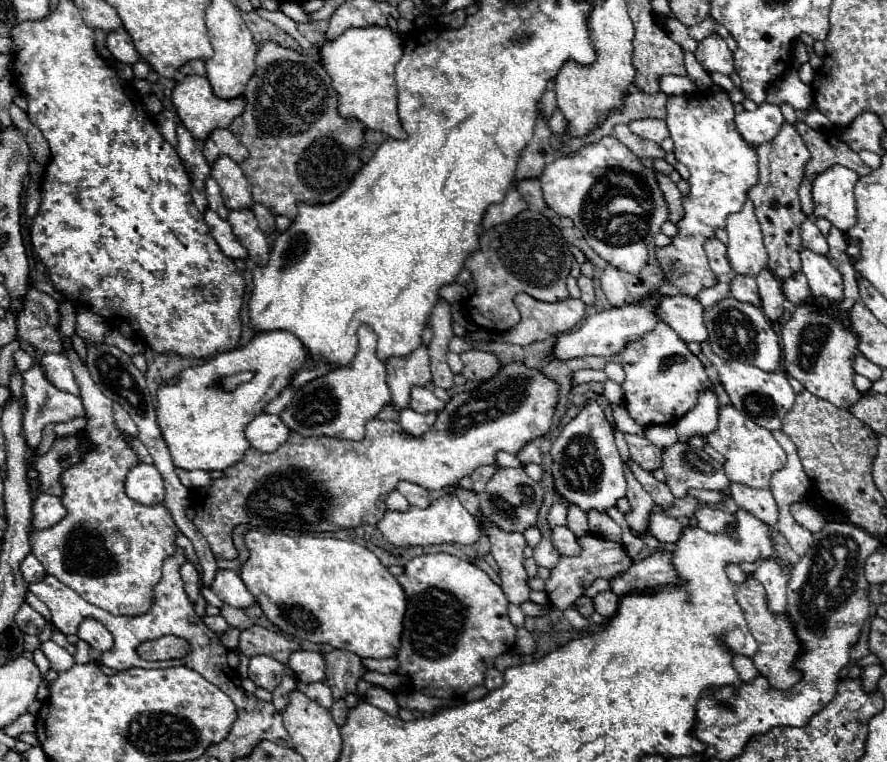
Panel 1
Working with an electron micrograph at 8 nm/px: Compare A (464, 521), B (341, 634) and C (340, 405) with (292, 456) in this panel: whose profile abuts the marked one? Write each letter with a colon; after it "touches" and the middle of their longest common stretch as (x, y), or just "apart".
A: touches (380, 518)
B: touches (312, 533)
C: touches (334, 436)

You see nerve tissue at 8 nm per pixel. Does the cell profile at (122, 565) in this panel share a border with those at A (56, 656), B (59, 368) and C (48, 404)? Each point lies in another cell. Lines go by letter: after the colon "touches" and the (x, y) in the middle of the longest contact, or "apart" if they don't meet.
A: apart
B: touches (72, 372)
C: touches (82, 405)

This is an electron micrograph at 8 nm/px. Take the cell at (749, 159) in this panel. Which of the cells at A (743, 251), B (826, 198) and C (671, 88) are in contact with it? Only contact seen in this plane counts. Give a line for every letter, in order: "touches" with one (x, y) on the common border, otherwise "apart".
A: touches (733, 213)
B: apart
C: touches (683, 95)

